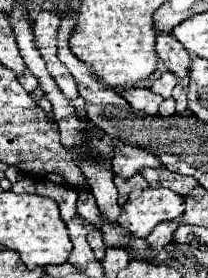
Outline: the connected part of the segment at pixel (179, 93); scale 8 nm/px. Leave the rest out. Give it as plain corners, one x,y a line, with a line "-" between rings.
189,76
179,80
173,90
173,98
177,102
177,112
183,112
187,108
187,86
189,86

